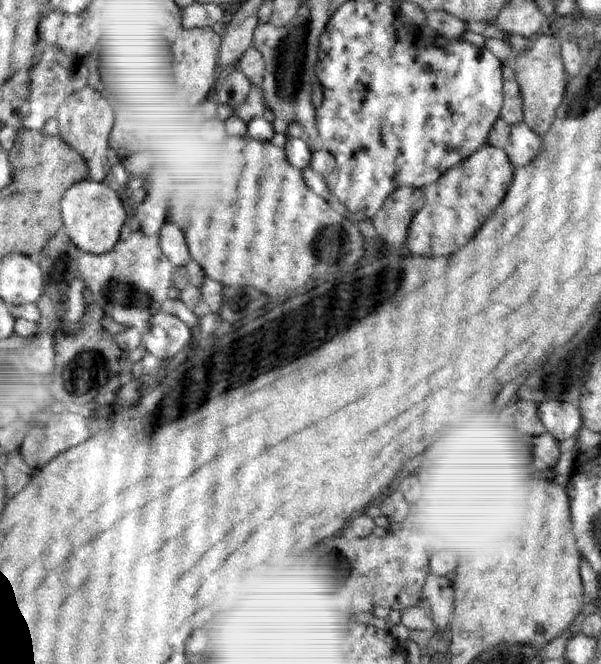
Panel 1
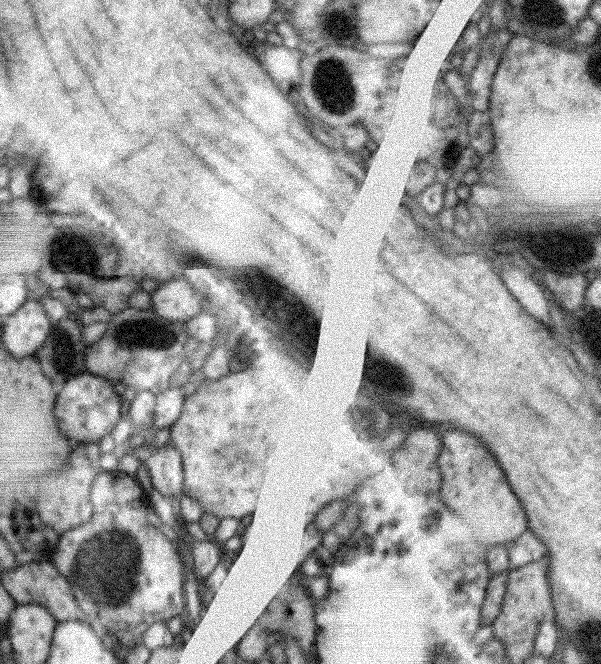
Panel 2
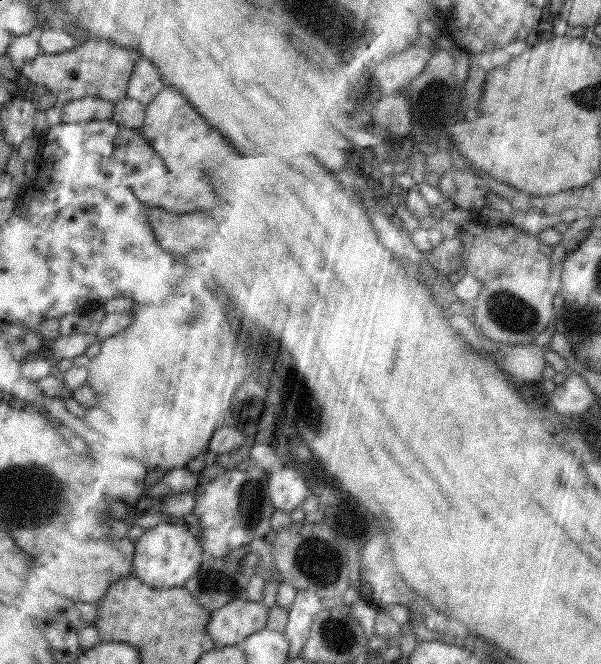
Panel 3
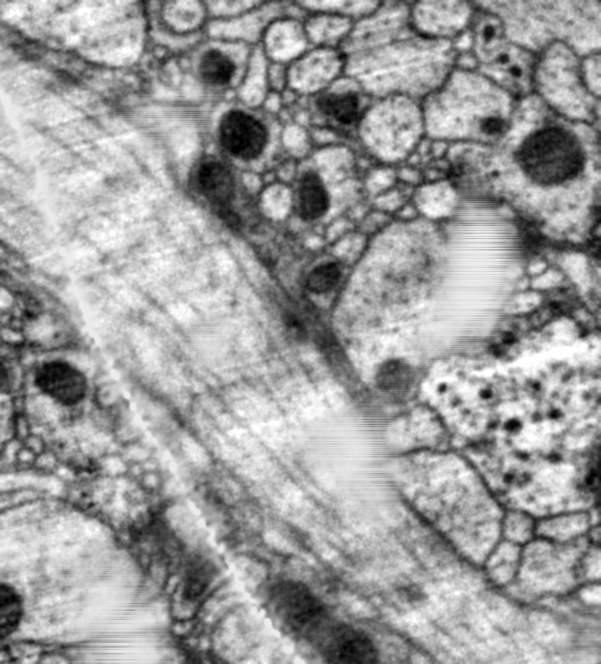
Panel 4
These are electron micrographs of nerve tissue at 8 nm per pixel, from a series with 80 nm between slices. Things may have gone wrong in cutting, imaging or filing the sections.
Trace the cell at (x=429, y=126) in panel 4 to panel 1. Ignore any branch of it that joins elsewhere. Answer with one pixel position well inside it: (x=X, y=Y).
(x=84, y=118)

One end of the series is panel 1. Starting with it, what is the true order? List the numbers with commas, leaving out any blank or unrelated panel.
1, 2, 3, 4

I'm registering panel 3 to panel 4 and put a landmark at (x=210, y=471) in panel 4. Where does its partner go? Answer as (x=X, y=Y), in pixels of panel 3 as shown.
(x=379, y=229)

